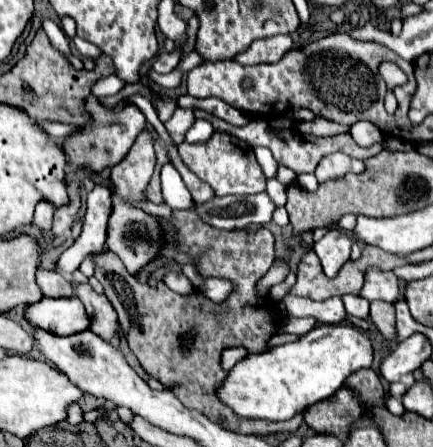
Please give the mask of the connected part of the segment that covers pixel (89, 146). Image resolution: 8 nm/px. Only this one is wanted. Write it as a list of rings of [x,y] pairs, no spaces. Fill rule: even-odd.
[[[87,97],[85,109],[91,121],[77,127],[77,131],[61,143],[61,149],[65,151],[67,161],[75,167],[89,167],[93,173],[101,173],[107,167],[115,167],[126,156],[135,137],[145,129],[147,119],[135,105],[125,105],[119,113],[115,113],[101,105],[95,97]]]

